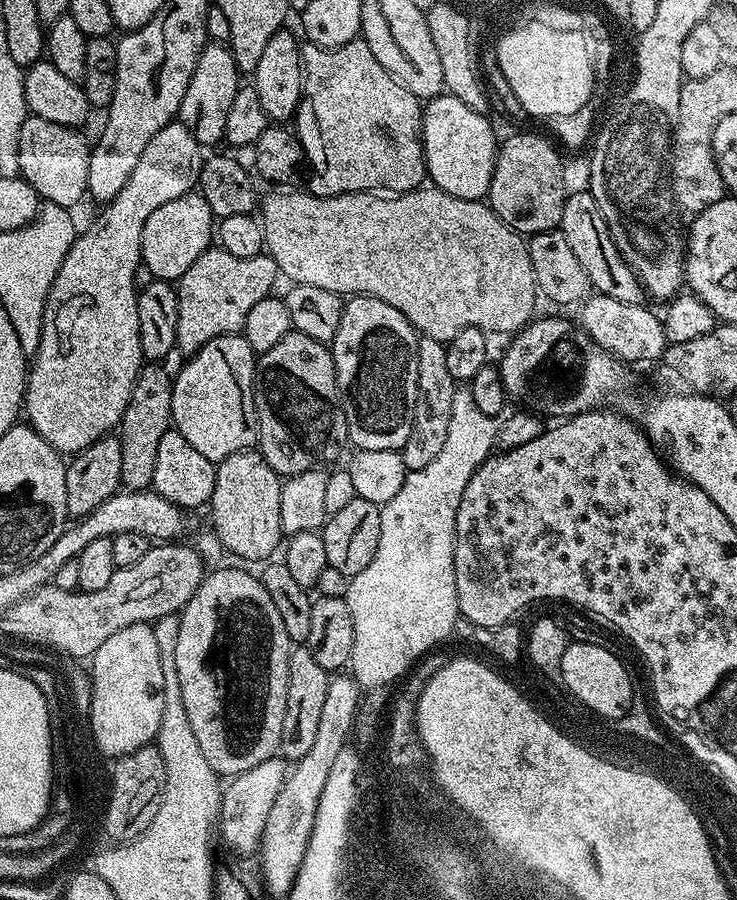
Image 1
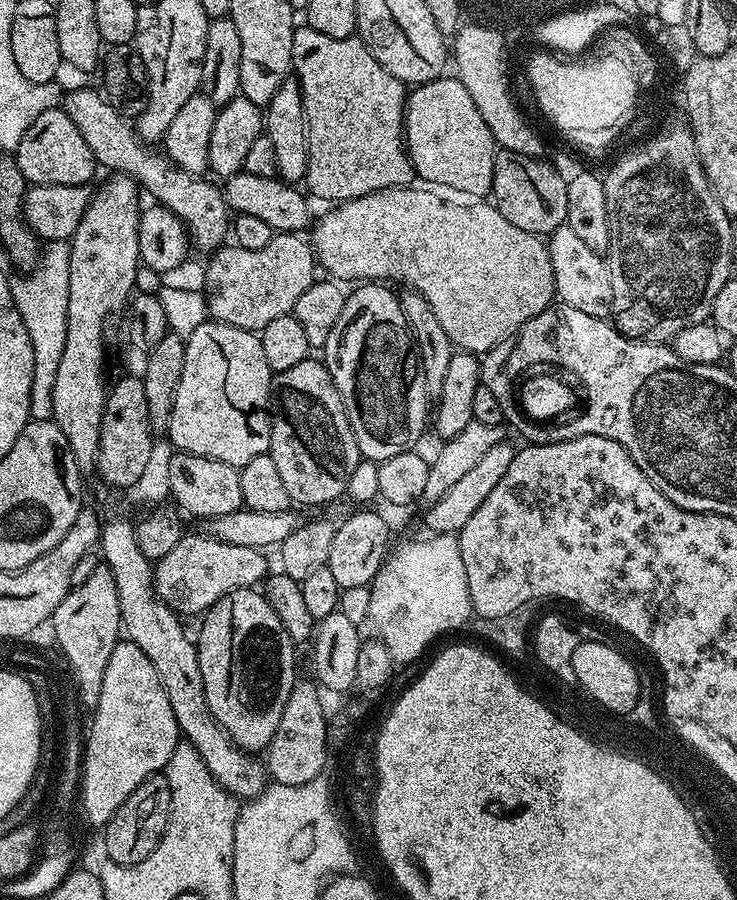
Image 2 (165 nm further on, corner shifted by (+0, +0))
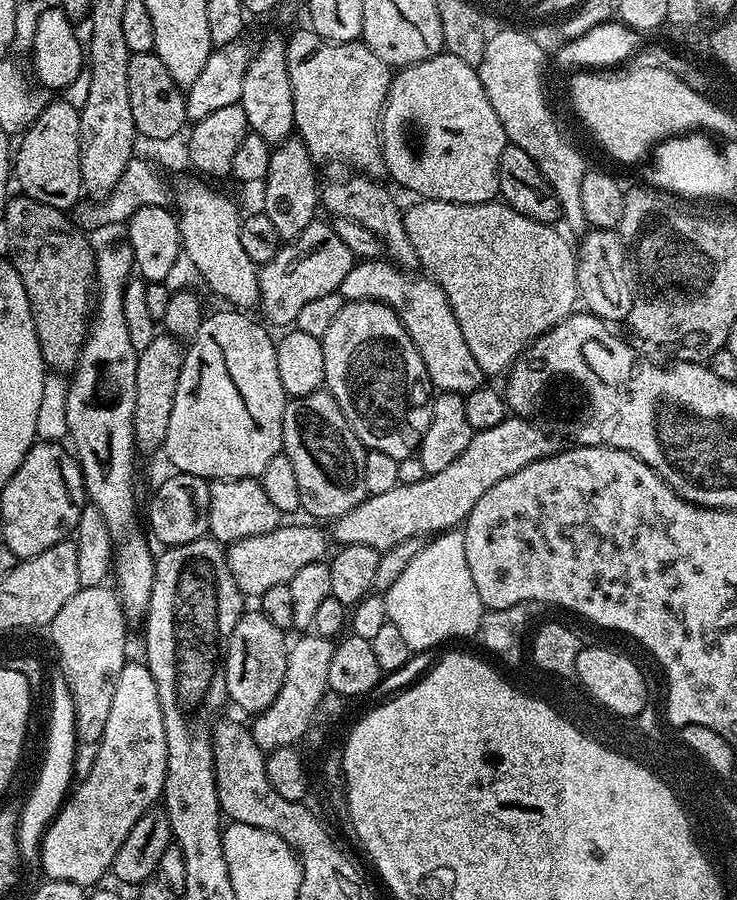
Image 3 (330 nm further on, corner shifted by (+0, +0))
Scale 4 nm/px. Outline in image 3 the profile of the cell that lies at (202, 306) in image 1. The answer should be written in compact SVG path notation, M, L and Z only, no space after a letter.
M312 220L310 226L306 226L306 230L302 230L302 234L298 234L296 239L281 243L278 254L274 254L274 258L270 258L270 262L266 262L259 269L258 304L259 307L264 307L263 319L269 325L295 325L298 310L302 310L306 302L312 301L313 298L322 298L322 294L340 291L342 278L350 274L354 263L350 248L338 238L331 223L323 224L322 220Z

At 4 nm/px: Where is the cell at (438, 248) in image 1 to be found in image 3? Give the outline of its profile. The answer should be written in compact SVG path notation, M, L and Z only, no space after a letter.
M421 199L416 202L412 209L403 213L404 225L406 226L406 234L410 238L410 242L414 246L414 250L420 259L419 267L425 273L430 274L436 284L446 294L449 304L453 308L454 317L457 318L458 326L461 327L462 337L466 340L466 345L470 348L474 361L478 362L478 366L484 371L485 377L492 378L500 371L503 373L506 366L511 365L514 358L520 357L531 342L540 335L546 334L552 327L560 324L563 317L568 317L574 312L578 304L578 293L576 291L576 252L559 236L557 230L551 224L543 224L534 218L526 218L526 214L518 214L518 210L514 210L503 202L489 202L486 204L455 204L454 202L446 202L445 200L426 200Z

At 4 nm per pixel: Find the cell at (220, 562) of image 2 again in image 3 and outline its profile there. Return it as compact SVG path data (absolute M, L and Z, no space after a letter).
M284 522L272 532L235 540L227 545L226 555L240 591L245 597L258 598L266 590L270 590L270 586L290 583L294 574L302 570L302 566L310 566L310 562L324 560L329 555L328 544L330 545L330 540L325 529L323 532L322 529L311 528L308 524Z

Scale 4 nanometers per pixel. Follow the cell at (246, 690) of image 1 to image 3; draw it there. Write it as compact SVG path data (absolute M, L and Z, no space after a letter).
M259 610L245 611L240 621L234 626L230 638L226 642L224 652L224 673L226 674L226 690L228 699L234 705L237 704L244 712L259 714L267 710L270 702L278 698L278 690L282 690L282 678L286 678L286 658L288 657L289 641L286 639L285 629L274 626L270 618L266 618Z

